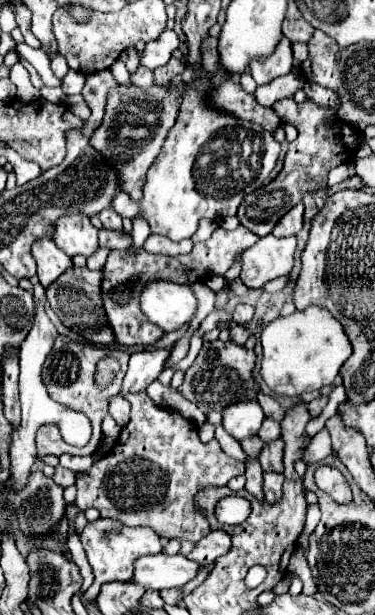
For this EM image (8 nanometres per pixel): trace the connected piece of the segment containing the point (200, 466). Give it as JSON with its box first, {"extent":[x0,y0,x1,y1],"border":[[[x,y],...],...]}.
{"extent":[75,391,245,543],"border":[[[145,391],[127,393],[125,399],[131,403],[131,421],[127,427],[121,429],[121,435],[111,453],[107,453],[101,461],[87,469],[85,475],[77,475],[75,505],[79,507],[79,511],[95,507],[101,511],[101,517],[111,517],[125,525],[151,527],[157,535],[167,539],[197,543],[211,531],[207,517],[195,505],[195,495],[199,493],[201,483],[211,483],[211,487],[227,485],[229,479],[245,473],[245,465],[225,455],[215,439],[209,443],[201,443],[195,423],[191,423],[177,411],[155,405]]]}

